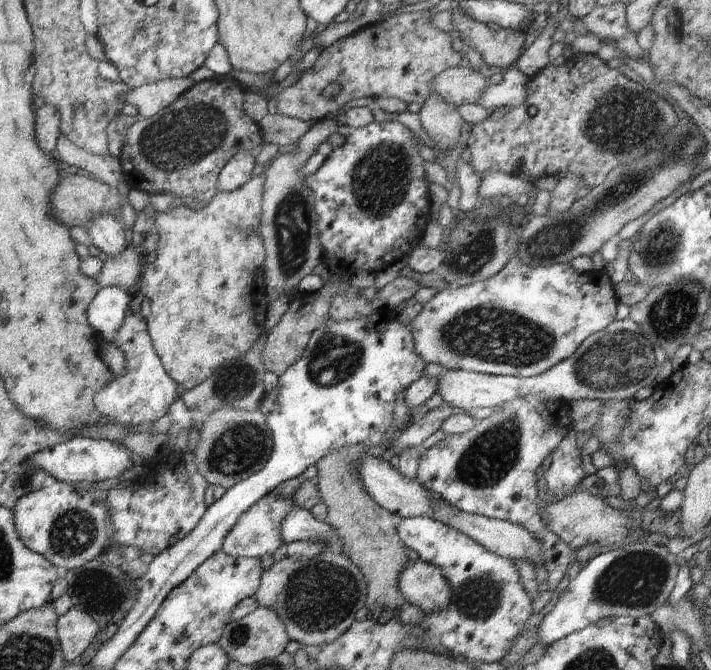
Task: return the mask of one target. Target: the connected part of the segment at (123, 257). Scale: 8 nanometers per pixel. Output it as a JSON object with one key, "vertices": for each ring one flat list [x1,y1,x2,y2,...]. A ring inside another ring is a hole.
{"vertices":[[126,247,120,254,108,257,96,278,100,288,119,286,127,290,136,284,144,269,140,260,134,247]]}

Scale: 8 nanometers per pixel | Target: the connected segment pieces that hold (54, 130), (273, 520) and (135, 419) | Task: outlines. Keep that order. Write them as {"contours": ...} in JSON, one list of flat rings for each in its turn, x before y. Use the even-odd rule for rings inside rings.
{"contours":[[[45,104,35,112,35,135,39,147,46,152,52,152,56,148,61,116,58,109]],[[274,492,265,494,255,502,232,527,226,535,221,551,233,557,262,558,264,554,274,554,283,544,281,524,284,517,292,510,294,502,290,497,282,497]],[[128,312,114,343,126,356,128,372,123,378,115,378,111,385,97,394,97,411,109,422,120,424,122,427,156,422,169,411,176,386,172,377,163,369,160,357,154,350,148,334,147,321,143,320,140,314]]]}

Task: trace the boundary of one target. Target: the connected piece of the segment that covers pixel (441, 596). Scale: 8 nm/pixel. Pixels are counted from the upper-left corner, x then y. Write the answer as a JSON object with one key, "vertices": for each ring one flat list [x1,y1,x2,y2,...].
{"vertices":[[418,559,401,570,398,586,410,604,420,606,426,613,446,608,451,601,451,588,440,568]]}

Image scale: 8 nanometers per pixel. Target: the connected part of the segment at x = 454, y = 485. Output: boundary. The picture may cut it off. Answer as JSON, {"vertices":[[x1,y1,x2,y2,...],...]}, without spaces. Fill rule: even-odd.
{"vertices":[[532,393,518,395,512,400,504,401,490,416,476,421,472,430,459,435,448,435,438,444,424,450,419,458,416,478,423,486,430,488,434,494,447,497,456,508,462,511,519,524,533,534,545,546,542,565,548,572,548,584,550,590,553,591,560,586,566,573,568,574,572,565,572,550,550,531,544,522,545,518,540,513,538,505,542,499,538,488,541,484,538,475,544,458,559,447,573,428,571,402,561,398,541,397]]}

